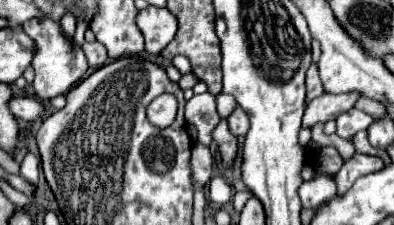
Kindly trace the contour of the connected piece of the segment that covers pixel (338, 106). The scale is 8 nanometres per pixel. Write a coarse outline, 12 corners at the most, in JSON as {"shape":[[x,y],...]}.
{"shape":[[360,92],[324,94],[306,104],[302,126],[354,108]]}

